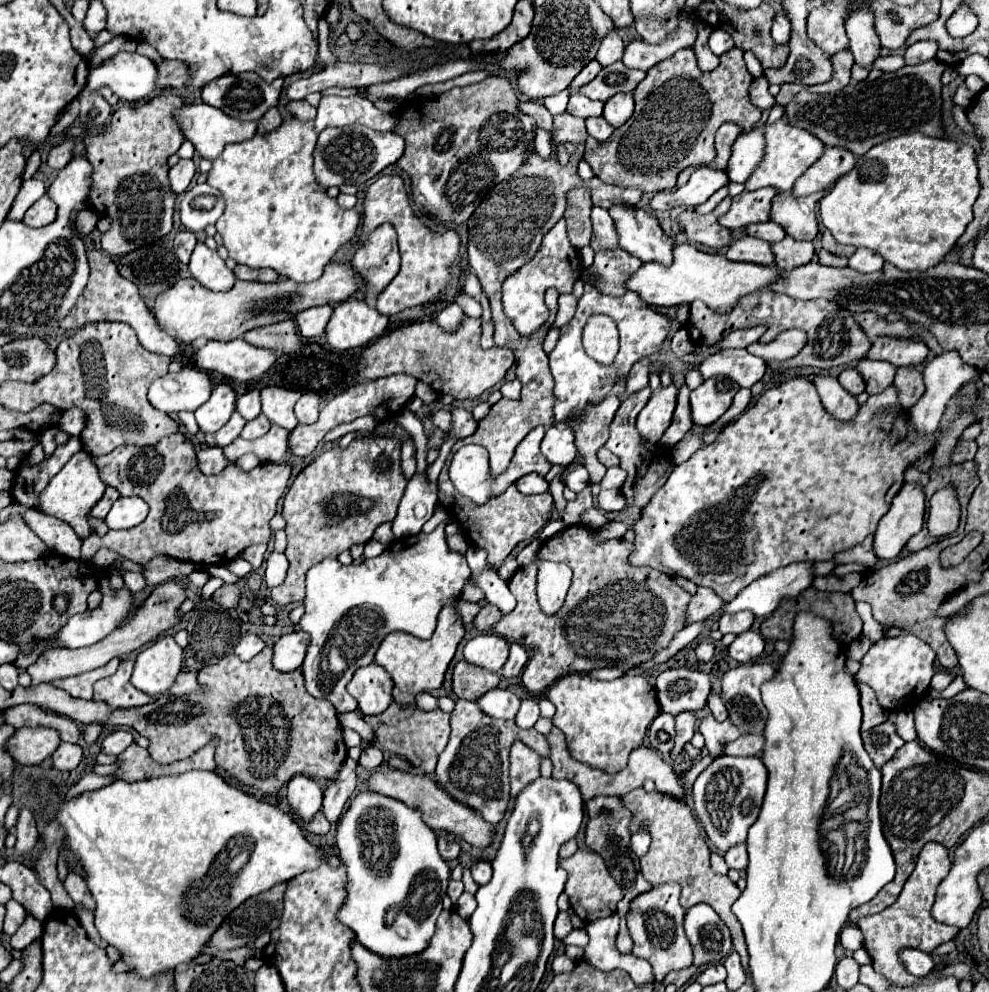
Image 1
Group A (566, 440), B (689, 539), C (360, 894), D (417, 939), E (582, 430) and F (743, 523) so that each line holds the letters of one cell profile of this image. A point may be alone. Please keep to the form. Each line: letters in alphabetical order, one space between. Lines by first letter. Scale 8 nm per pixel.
A
B F
C D
E

